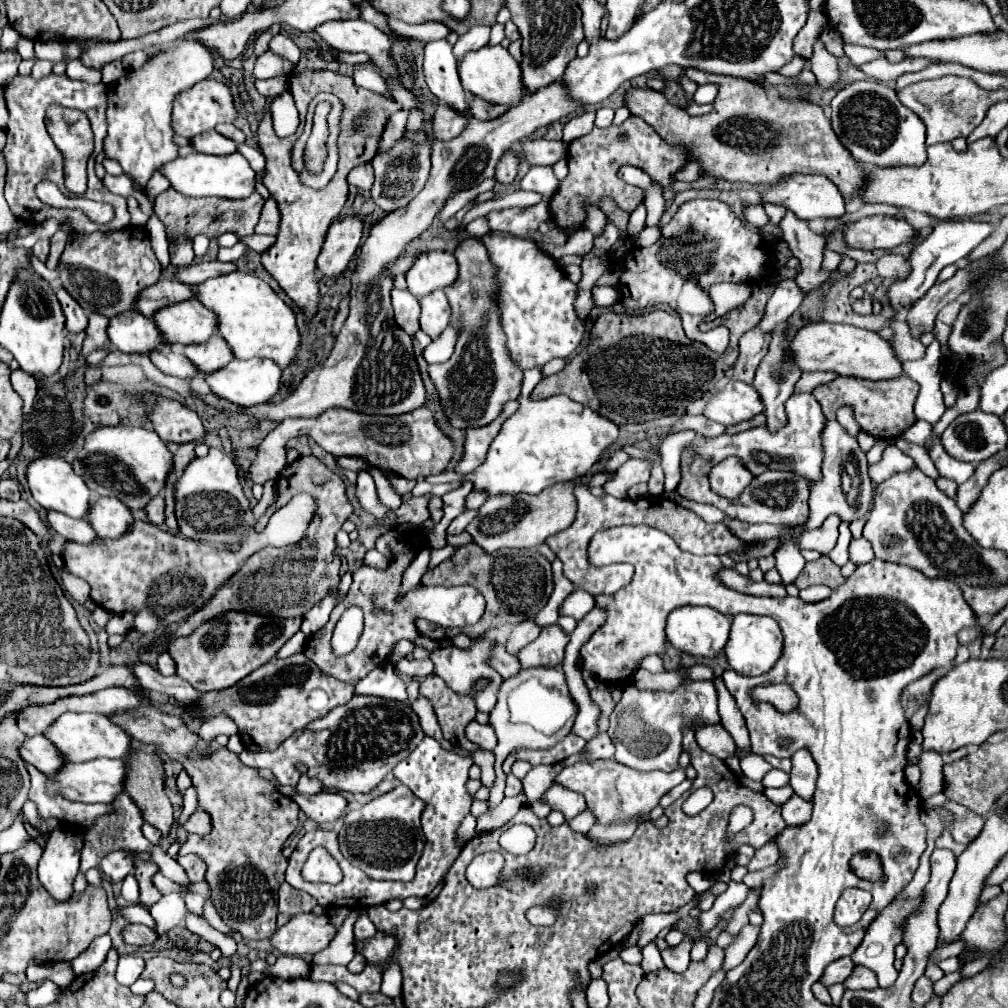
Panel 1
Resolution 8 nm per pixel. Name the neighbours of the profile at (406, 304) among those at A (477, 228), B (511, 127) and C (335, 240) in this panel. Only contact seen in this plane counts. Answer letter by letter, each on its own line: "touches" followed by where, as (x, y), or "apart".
A: apart
B: touches (393, 315)
C: apart

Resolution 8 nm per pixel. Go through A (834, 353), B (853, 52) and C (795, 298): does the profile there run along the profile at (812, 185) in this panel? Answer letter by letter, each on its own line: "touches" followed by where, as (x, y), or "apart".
A: apart
B: apart
C: apart

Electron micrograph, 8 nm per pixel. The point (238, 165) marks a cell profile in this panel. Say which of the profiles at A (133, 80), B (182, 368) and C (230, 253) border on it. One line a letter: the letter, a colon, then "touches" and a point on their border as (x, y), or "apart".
A: touches (166, 163)
B: apart
C: apart

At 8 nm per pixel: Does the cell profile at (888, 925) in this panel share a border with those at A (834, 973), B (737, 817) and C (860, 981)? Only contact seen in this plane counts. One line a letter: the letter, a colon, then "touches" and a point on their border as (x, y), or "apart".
A: touches (852, 960)
B: apart
C: touches (873, 971)

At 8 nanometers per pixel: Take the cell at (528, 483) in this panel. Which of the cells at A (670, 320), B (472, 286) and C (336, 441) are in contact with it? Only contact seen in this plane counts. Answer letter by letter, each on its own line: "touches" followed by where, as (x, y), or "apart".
A: touches (571, 399)
B: touches (520, 386)
C: touches (434, 474)

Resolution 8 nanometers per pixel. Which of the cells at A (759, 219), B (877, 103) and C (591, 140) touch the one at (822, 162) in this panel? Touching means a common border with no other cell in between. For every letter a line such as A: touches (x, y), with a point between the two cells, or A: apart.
A: apart
B: touches (841, 142)
C: touches (660, 135)

